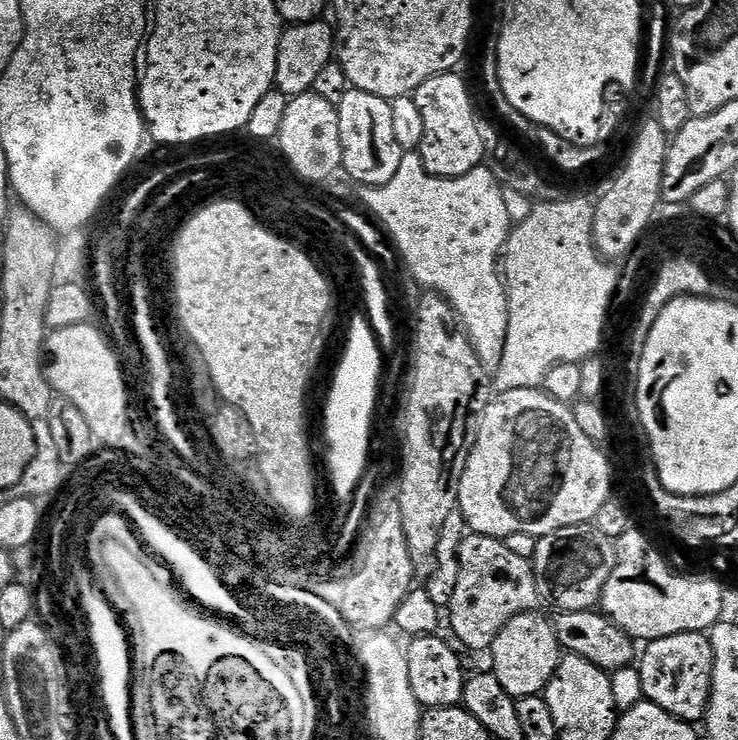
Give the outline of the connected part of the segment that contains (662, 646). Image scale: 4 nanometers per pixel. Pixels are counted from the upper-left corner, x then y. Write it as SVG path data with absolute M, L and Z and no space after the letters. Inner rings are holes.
M684 631L649 641L645 648L637 665L644 699L680 721L701 723L712 699L714 656L711 637L703 632Z

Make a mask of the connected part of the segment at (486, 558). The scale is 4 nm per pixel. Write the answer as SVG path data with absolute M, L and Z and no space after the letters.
M469 533L461 543L458 558L458 583L448 607L450 626L464 647L486 652L510 618L539 609L542 601L536 575L531 561L511 553L507 543L499 537Z

